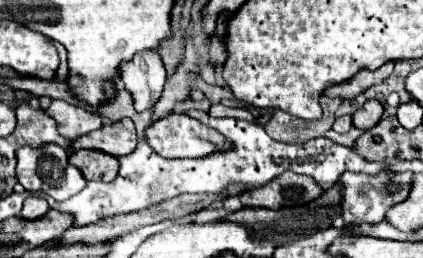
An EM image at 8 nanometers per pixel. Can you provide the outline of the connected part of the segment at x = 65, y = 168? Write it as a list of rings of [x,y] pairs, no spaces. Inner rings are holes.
[[[45,143],[41,147],[21,147],[17,151],[17,181],[27,191],[41,191],[57,201],[65,201],[85,187],[85,177],[77,167],[67,161],[67,151],[55,143]]]

